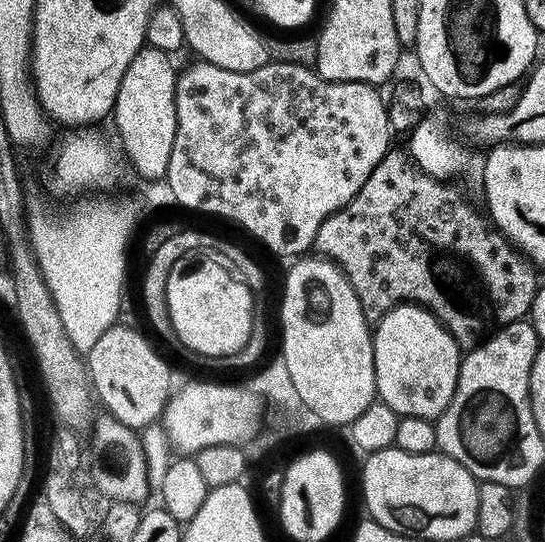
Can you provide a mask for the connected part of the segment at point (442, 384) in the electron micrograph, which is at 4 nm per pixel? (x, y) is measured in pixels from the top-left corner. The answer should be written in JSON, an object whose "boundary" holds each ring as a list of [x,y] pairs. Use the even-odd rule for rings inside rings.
{"boundary":[[[398,305],[373,326],[376,387],[380,401],[402,417],[436,419],[456,391],[463,354],[439,317],[422,305]]]}

